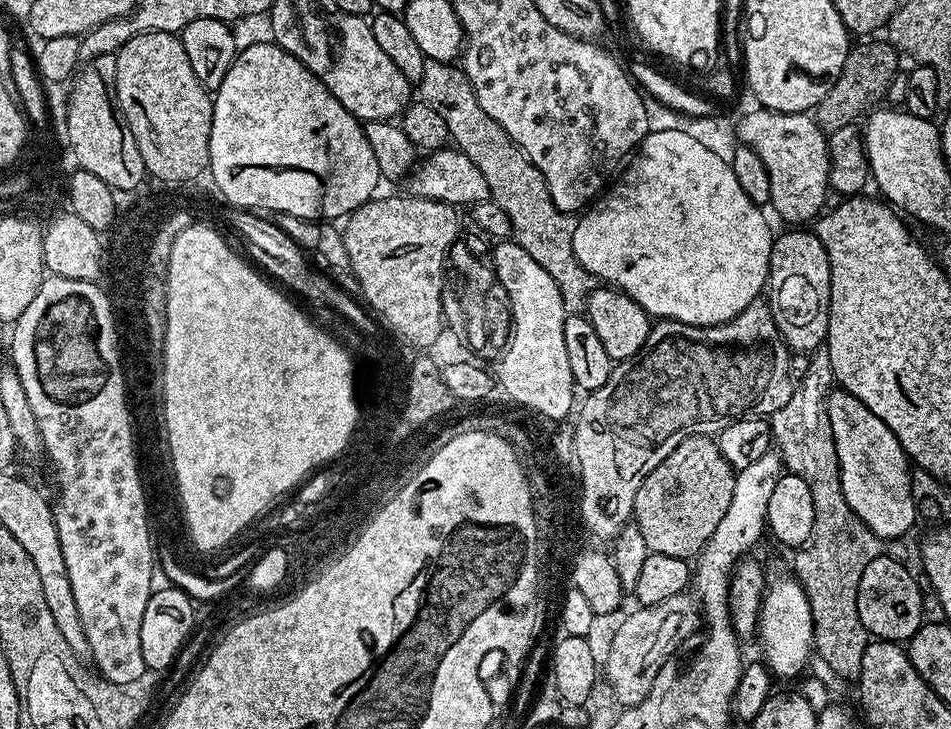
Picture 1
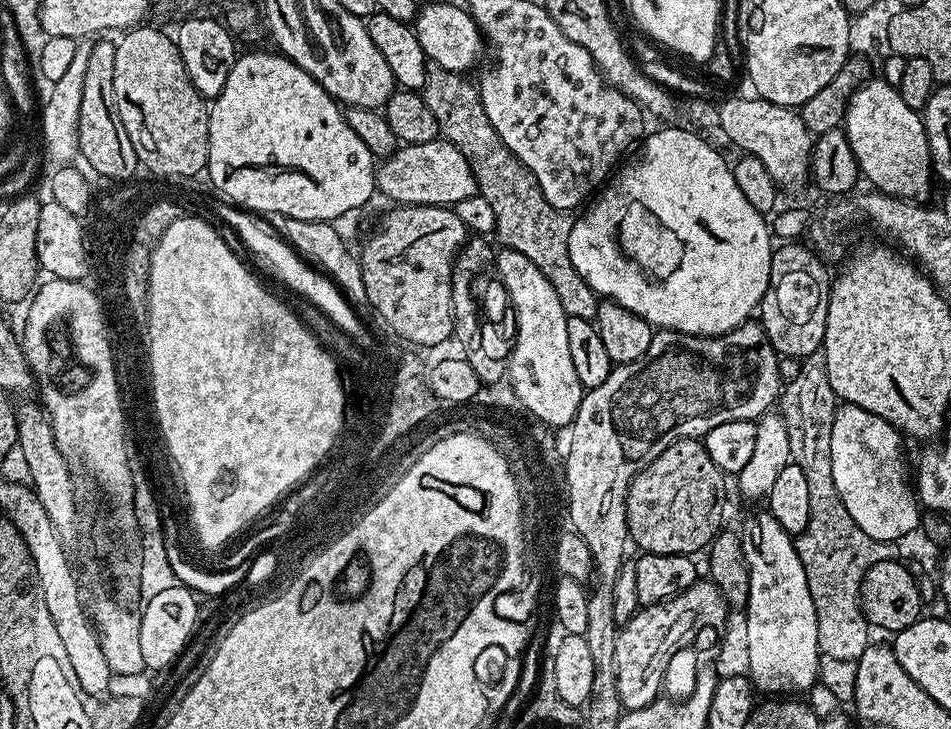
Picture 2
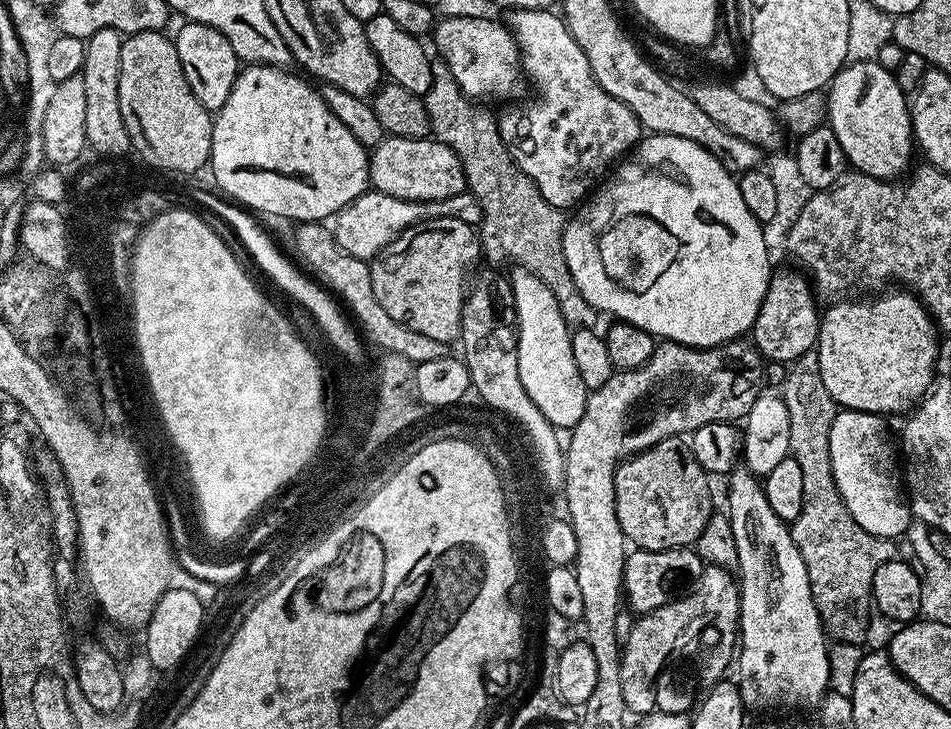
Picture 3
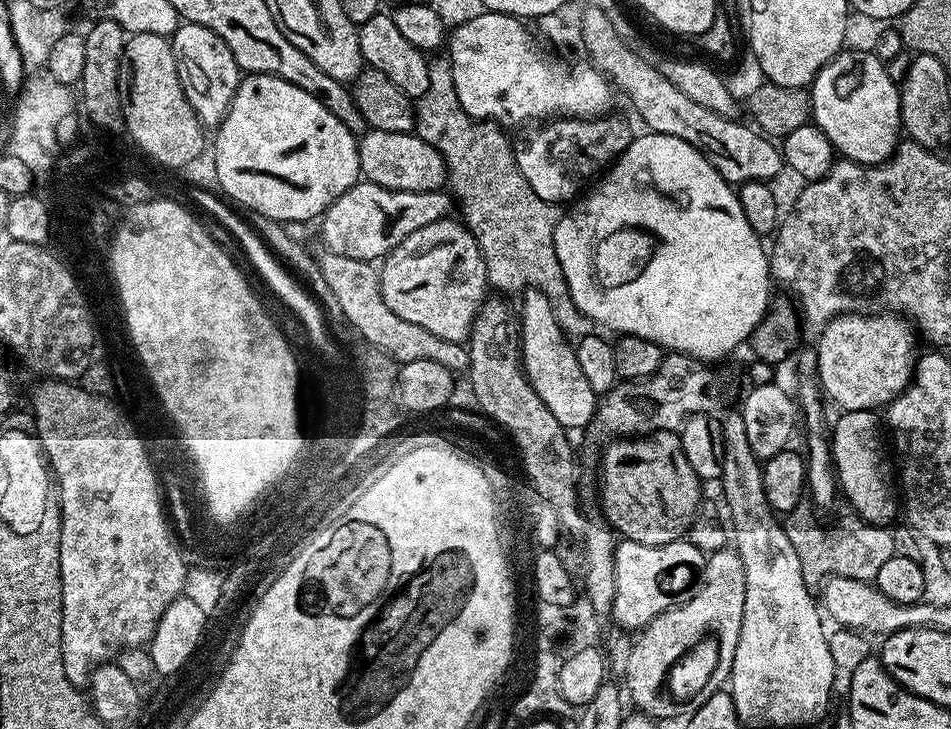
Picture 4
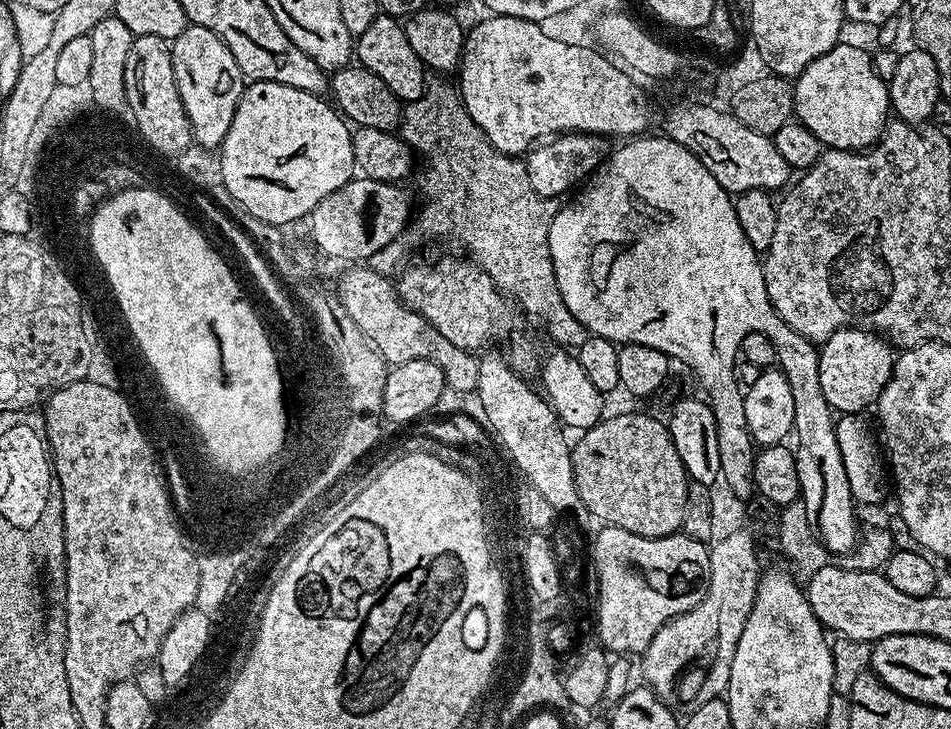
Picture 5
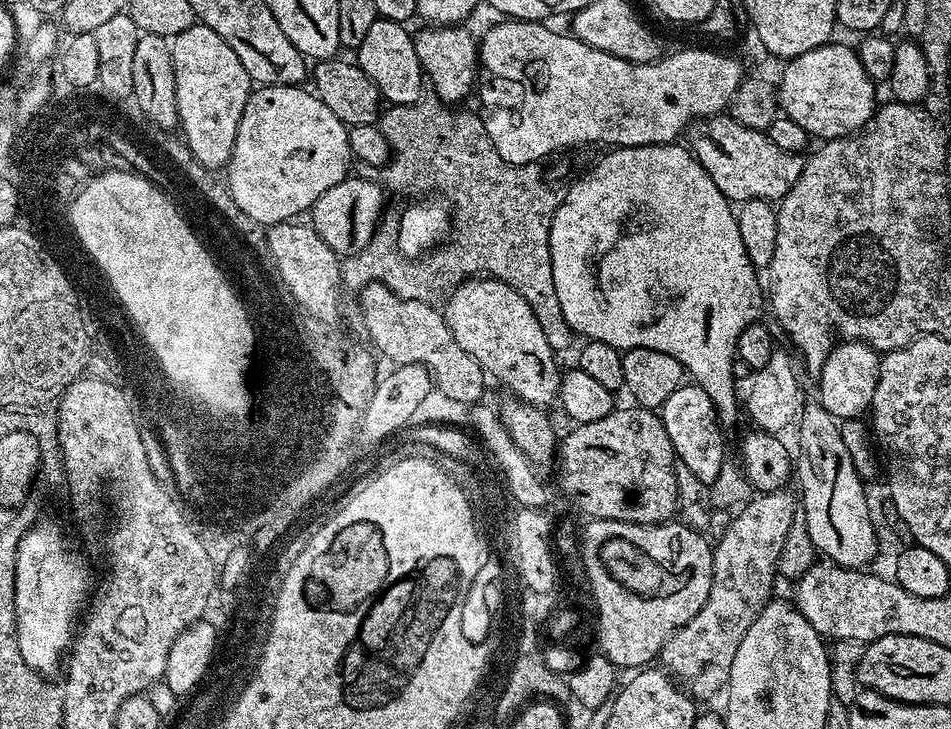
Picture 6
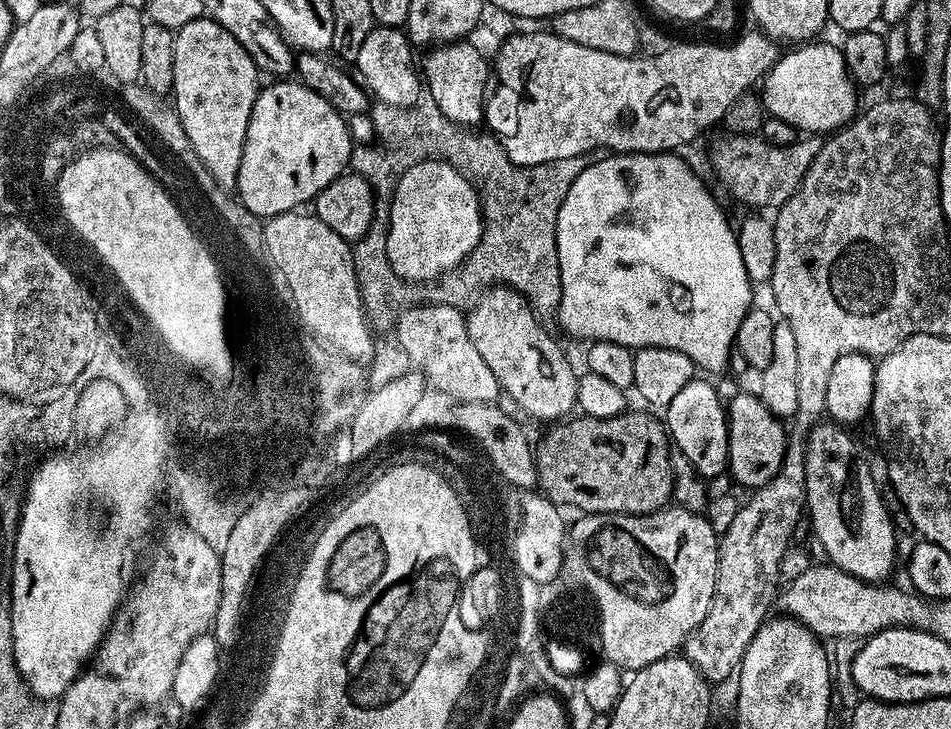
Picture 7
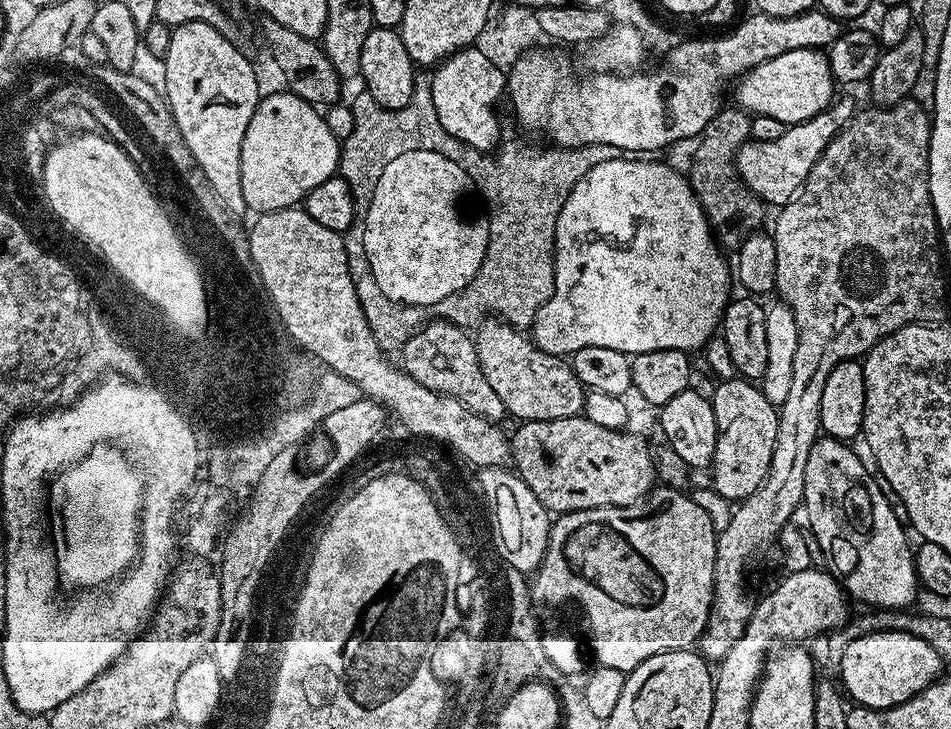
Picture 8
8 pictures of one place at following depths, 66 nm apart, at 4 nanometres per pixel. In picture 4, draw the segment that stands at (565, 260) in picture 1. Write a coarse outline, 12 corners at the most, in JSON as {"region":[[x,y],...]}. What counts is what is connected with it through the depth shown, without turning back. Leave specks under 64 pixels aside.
{"region":[[433,55],[414,132],[500,226],[489,285],[538,288],[565,336],[593,335],[554,250],[561,209],[522,178],[505,129],[475,120]]}

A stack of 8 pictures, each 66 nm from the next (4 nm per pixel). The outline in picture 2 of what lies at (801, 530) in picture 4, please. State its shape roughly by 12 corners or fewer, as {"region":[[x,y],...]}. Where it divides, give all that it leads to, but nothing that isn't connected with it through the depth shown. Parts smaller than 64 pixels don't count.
{"region":[[823,351],[803,357],[778,412],[810,518],[794,556],[821,653],[870,643],[860,587],[897,545],[870,538],[831,470],[838,398]]}

